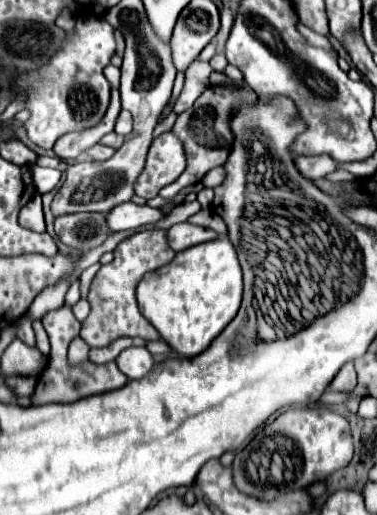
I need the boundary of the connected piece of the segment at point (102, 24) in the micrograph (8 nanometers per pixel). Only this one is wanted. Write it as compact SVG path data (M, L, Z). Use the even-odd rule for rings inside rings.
M103 17L77 19L75 31L67 37L61 51L51 57L49 65L43 65L39 73L35 71L19 79L19 87L29 91L27 109L31 111L31 119L25 123L25 129L35 145L51 149L61 135L95 127L103 119L111 91L103 69L111 63L113 53L113 27Z

